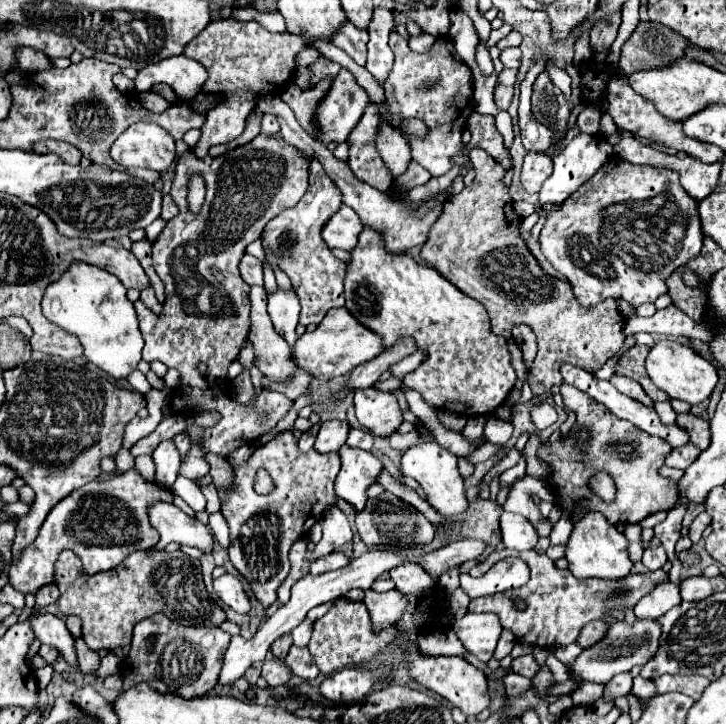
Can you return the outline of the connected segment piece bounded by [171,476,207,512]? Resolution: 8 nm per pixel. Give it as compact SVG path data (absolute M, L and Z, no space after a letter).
M179 476L179 478L175 480L175 484L171 486L171 490L173 490L173 494L181 496L195 512L203 512L203 510L205 510L205 504L207 504L207 502L205 502L205 496L201 494L201 488L199 488L197 482Z

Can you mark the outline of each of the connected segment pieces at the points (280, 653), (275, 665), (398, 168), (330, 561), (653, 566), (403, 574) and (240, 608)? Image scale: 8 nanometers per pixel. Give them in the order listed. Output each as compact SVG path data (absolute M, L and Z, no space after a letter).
M285 634L285 636L277 638L277 640L273 642L273 646L271 646L271 652L273 652L273 656L275 656L275 658L279 658L279 660L285 660L285 656L287 656L287 652L289 652L291 644L293 644L293 640L291 640L291 634Z
M269 660L269 662L263 662L261 676L269 682L269 686L271 686L271 688L275 688L275 686L287 684L287 682L289 682L289 678L293 676L293 672L291 672L291 668L289 668L289 666L285 666L285 662Z
M389 126L381 128L377 138L377 150L381 152L381 158L393 176L401 176L407 170L411 162L411 156L409 156L411 148L395 128L389 128Z
M331 552L319 560L315 560L311 564L311 574L323 574L323 572L329 572L329 570L337 570L337 568L343 568L345 564L349 564L349 558L341 552Z
M663 546L649 548L649 550L645 550L645 554L643 554L643 564L645 564L649 570L659 570L659 568L663 568L665 562L667 562L667 552L665 552Z
M411 562L399 564L389 570L389 578L395 582L395 588L405 594L423 596L425 592L433 590L431 576L419 564L411 564Z
M225 574L221 578L215 580L215 592L217 596L227 604L231 606L235 612L239 614L249 614L251 610L251 600L249 600L249 594L245 592L243 584L231 576L231 574Z

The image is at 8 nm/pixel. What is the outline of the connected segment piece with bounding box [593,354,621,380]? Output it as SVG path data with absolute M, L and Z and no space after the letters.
M615 354L613 358L609 358L601 370L593 372L593 376L595 376L595 378L599 378L599 380L609 380L609 378L611 378L611 374L613 374L613 368L615 368L615 364L619 362L619 358L621 358L621 354Z

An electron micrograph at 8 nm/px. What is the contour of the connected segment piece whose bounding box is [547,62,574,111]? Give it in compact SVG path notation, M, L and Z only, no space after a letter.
M551 62L551 67L547 67L547 71L552 82L561 89L566 96L571 111L574 108L574 104L571 102L571 78L563 68L556 66L554 62Z

